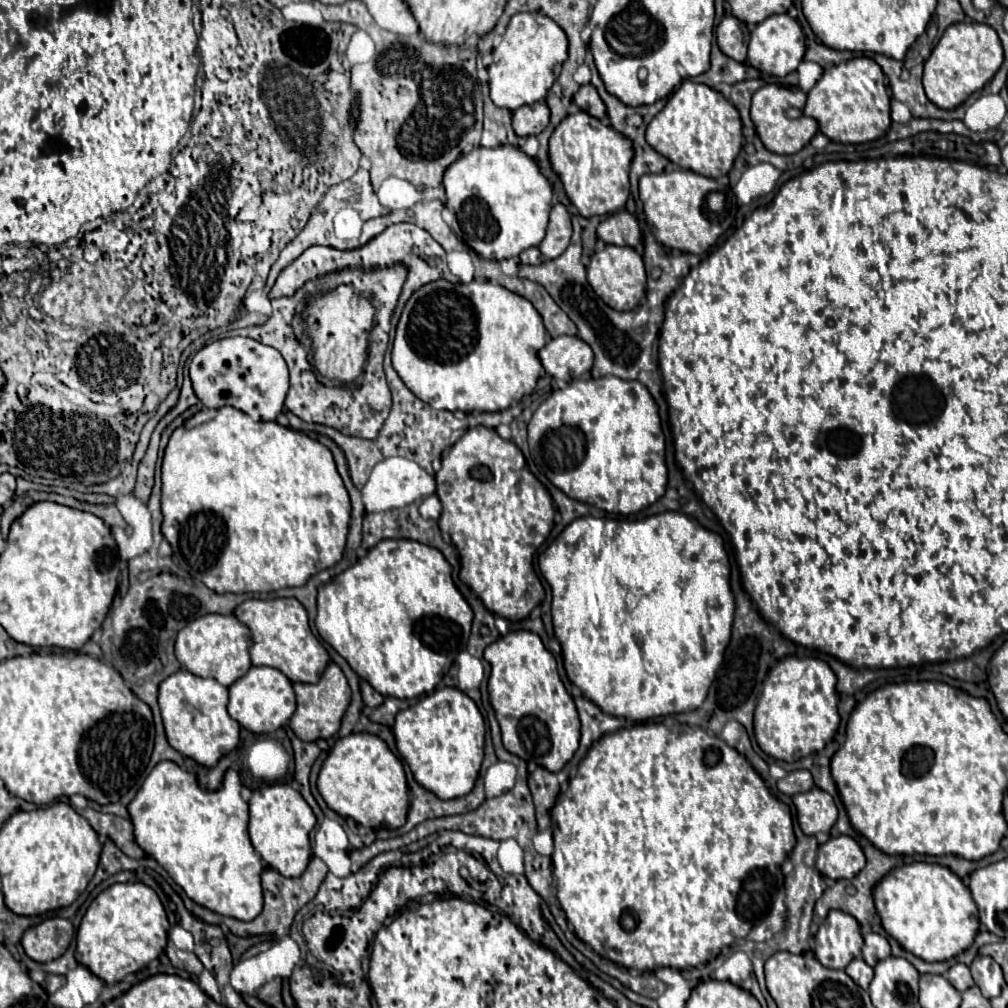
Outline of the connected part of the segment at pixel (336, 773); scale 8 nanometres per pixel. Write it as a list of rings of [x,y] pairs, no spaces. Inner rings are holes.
[[[351,733],[337,739],[325,759],[317,787],[325,803],[341,817],[351,817],[363,827],[397,829],[407,817],[409,793],[403,763],[389,751],[387,743],[371,733]]]

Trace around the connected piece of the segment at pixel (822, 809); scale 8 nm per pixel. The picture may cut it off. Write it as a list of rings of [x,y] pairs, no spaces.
[[[813,787],[807,793],[797,793],[793,797],[797,807],[797,821],[805,835],[815,835],[819,831],[829,833],[837,821],[837,807],[833,797],[819,787]]]

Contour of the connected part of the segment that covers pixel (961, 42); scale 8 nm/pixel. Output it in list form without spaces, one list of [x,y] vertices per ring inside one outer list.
[[[955,23],[949,25],[925,61],[923,87],[927,99],[939,109],[959,107],[971,93],[983,89],[987,81],[993,79],[995,71],[1003,63],[1003,47],[997,33],[983,23]]]

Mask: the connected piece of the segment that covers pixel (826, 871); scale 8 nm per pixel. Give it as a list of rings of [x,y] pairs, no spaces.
[[[847,835],[831,837],[819,847],[815,869],[829,879],[853,879],[865,867],[861,847]]]

